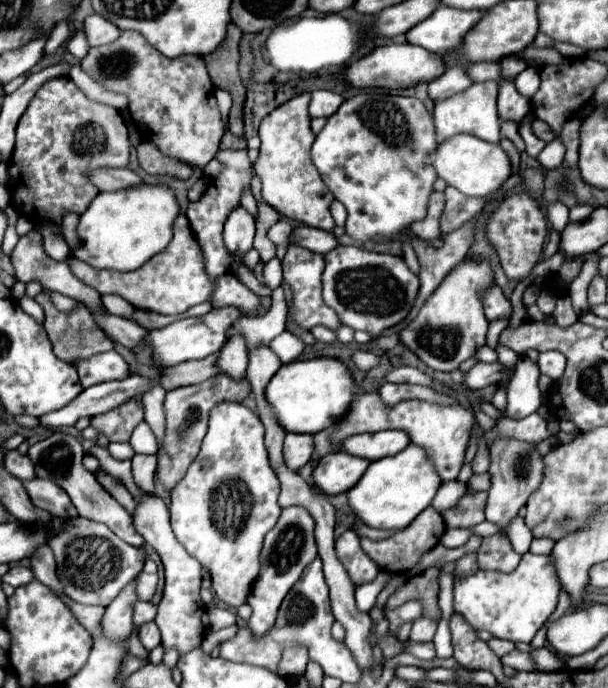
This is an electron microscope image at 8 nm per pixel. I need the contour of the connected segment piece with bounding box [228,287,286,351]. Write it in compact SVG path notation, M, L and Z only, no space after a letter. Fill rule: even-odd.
M280 287L272 291L272 307L262 317L240 317L240 321L234 321L234 325L228 329L228 337L242 335L246 339L246 349L250 351L256 345L270 345L274 337L278 337L286 329L286 303L284 293Z

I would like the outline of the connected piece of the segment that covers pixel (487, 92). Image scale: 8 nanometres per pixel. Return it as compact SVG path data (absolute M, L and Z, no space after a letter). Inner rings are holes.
M484 81L474 83L466 91L456 93L452 99L438 101L434 105L434 127L436 127L436 141L444 141L458 133L470 133L482 141L498 143L500 141L500 119L496 113L496 97L498 97L498 83Z

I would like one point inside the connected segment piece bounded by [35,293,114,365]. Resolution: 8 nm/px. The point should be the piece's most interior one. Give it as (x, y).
(75, 336)

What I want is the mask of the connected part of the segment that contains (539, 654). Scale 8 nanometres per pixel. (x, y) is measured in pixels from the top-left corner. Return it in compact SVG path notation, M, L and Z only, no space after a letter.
M526 643L516 645L516 647L522 649L522 651L526 651L526 653L530 653L530 655L534 657L534 661L536 661L536 665L538 665L540 671L558 671L558 669L562 669L562 659L560 659L558 655L554 655L554 653L552 653L550 649L546 649L546 647L536 649L536 651L532 651L530 645L526 645Z

